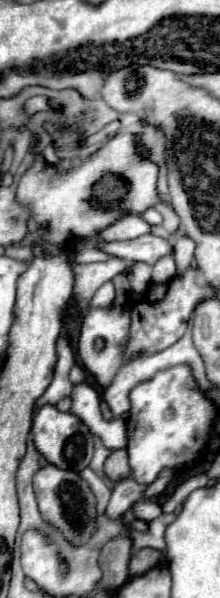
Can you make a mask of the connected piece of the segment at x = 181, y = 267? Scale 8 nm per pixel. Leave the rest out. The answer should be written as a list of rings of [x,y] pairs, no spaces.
[[[174,236],[174,260],[176,260],[174,276],[182,276],[190,268],[192,252],[194,252],[194,242],[188,236]]]

